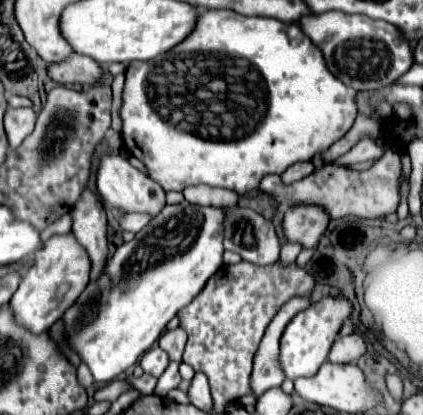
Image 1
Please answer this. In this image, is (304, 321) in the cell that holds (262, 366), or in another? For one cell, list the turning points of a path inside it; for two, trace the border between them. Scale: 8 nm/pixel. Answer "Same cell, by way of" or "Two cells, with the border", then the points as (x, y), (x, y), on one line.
Two cells, with the border (286, 378), (284, 372), (280, 369), (281, 336), (283, 335), (283, 332), (285, 331), (287, 324), (299, 312), (306, 310), (312, 304), (312, 302)

